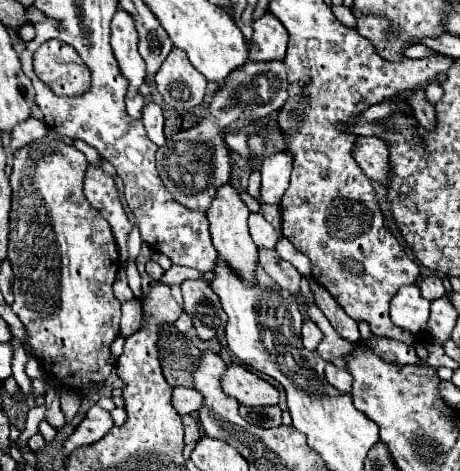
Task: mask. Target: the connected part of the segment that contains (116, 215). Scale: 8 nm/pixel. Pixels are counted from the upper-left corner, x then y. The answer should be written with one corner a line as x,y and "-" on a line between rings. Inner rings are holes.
89,165
87,175
85,175
85,195
89,203
109,221
113,229
113,237
119,247
121,261
125,261
127,259
127,235
131,231
131,223
119,201
115,181
101,167

